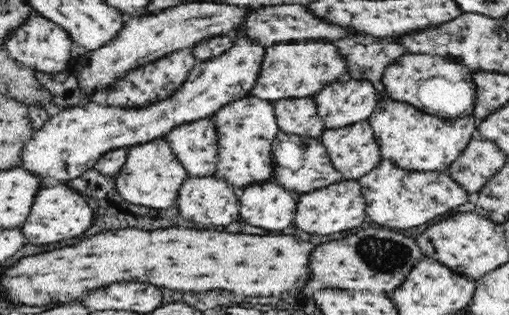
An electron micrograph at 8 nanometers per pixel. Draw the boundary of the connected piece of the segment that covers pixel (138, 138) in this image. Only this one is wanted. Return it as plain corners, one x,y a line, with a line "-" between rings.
239,34
234,37
233,44
219,56
195,63
188,79
169,100
153,103
152,106
141,111
126,111
120,108
99,105
95,102
87,103
87,106
61,109
58,114
49,117
39,128
36,128
35,132
31,134
31,138
25,142
25,148
21,152
21,168
27,174
31,174
39,183
57,184
57,182
60,182
60,184
66,184
87,174
89,170
93,169
93,165
101,156
107,152
119,148
128,150
131,147
152,142
152,140
163,139
172,128
180,124
208,119
213,112
221,108
221,105
249,95
266,57
265,52
266,48
263,43
251,39
249,35

